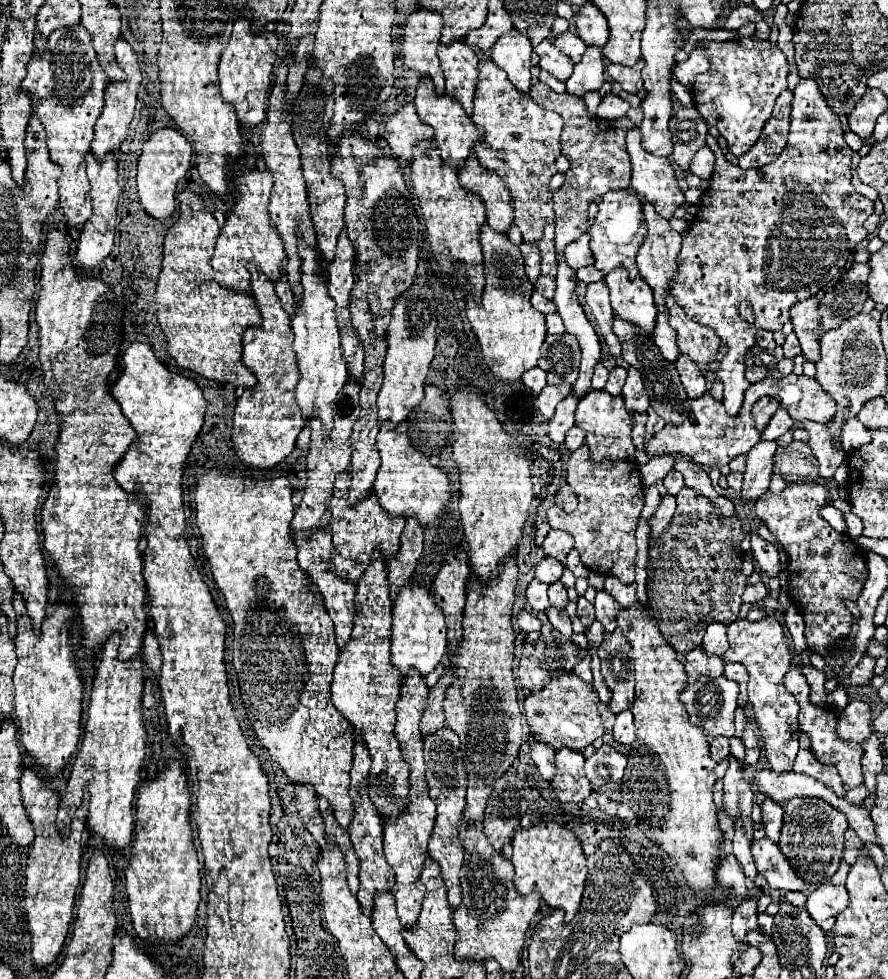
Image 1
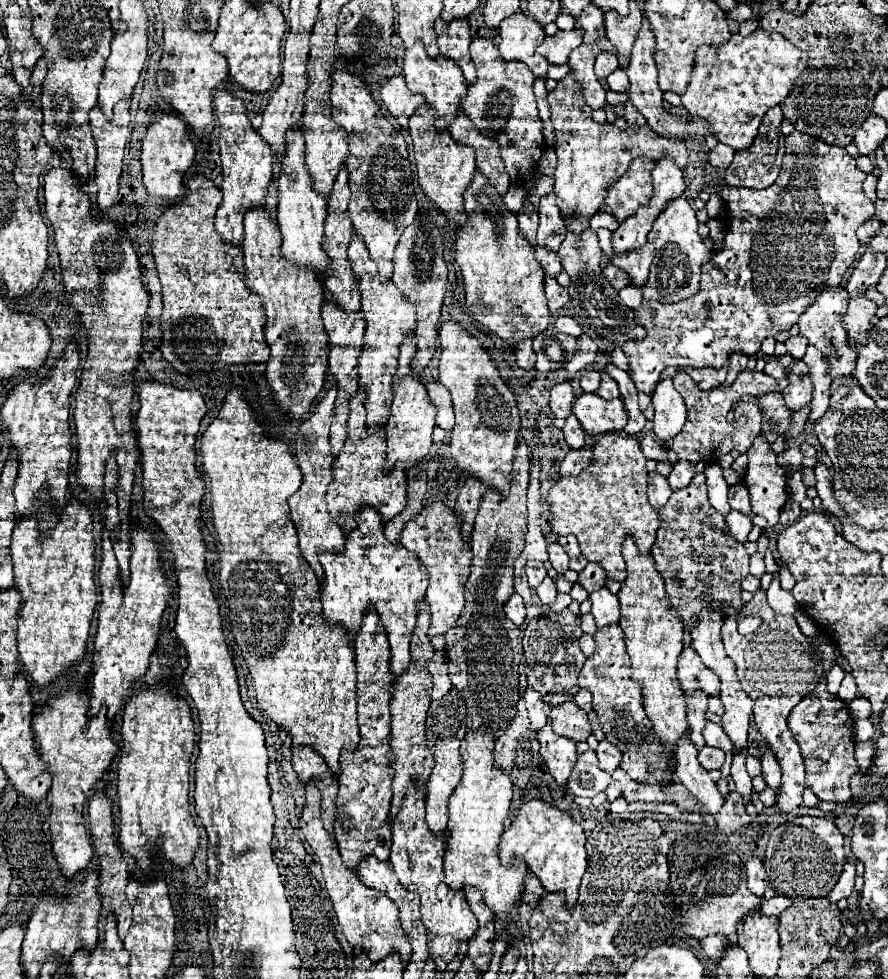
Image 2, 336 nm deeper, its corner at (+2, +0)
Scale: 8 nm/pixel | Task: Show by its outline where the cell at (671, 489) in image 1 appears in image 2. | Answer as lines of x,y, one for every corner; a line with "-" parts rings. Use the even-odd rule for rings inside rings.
679,461
679,463
673,467
673,471
671,471
671,475
669,475
667,479
669,479
671,489
681,489
681,487
689,485
689,481
693,479
693,475
695,475
693,463
689,463
689,461

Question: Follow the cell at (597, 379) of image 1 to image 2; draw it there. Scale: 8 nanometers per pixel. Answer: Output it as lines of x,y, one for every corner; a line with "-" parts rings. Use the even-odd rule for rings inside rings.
589,371
589,373
583,373
581,381
579,381
581,389
583,391
589,391
589,393
595,393
599,389
599,373
597,371

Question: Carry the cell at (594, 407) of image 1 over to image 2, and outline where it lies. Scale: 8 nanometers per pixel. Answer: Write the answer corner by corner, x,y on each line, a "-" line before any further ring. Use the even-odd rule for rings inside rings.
583,393
573,405
573,415
583,425
585,433
601,435
621,431
627,423
627,411
623,399
605,401
597,393

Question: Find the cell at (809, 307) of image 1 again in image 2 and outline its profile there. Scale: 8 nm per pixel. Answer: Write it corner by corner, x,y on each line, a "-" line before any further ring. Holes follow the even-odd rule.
829,287
813,301
813,305
809,305
805,309
805,313
799,319
799,329
801,329
799,333
803,337
807,337
807,341
811,345
815,345
819,351
823,351
827,355
829,373
833,379
849,377
855,369
855,359
857,359
855,351
847,351
847,331
845,331
845,323
841,319
847,311
847,305
849,305
847,291
843,287

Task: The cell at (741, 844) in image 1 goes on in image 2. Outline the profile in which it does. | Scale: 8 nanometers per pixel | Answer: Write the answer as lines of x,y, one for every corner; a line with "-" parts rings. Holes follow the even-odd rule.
733,749
733,765
731,765
731,779
735,781
735,791
743,795
743,799
751,799
751,777
745,769
745,757
747,757
747,749
743,751
737,751

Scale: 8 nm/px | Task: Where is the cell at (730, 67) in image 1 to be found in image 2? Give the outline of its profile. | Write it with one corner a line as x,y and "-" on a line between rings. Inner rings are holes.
757,29
747,37
735,33
721,47
703,45
697,51
689,87
681,97
683,107
691,115
705,119
719,143
741,151
753,143
763,115
789,95
793,81
805,67
807,53
793,47
779,33
765,29

